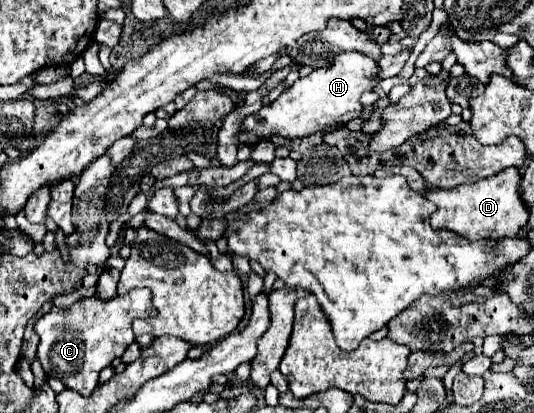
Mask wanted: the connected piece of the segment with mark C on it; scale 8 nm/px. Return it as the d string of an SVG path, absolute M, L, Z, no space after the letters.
M134 289L128 295L116 295L108 301L90 297L66 309L52 307L36 323L36 333L40 335L40 363L44 369L52 369L50 375L58 377L68 389L90 395L98 385L98 373L116 357L122 357L126 347L134 341L132 321L148 319L152 315L156 315L156 309L150 301L148 289Z

